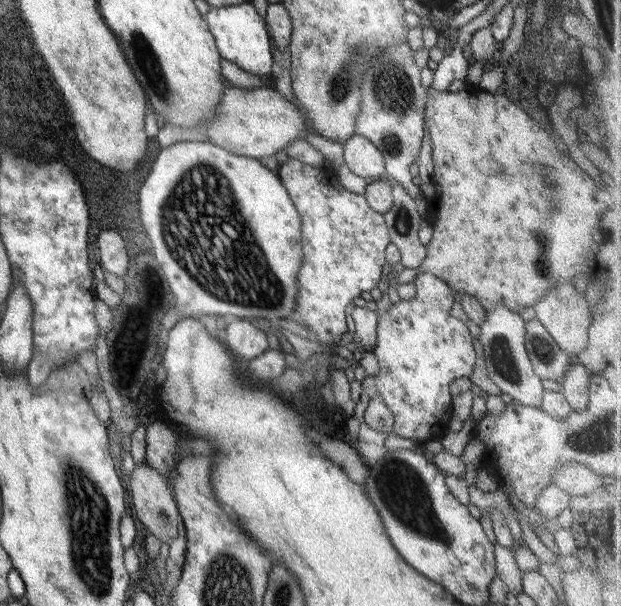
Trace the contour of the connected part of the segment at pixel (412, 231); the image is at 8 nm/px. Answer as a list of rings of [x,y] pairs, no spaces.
[[[392,183],[393,204],[383,214],[390,241],[400,250],[400,263],[417,269],[426,259],[427,246],[420,239],[420,228],[426,218],[420,216],[415,200],[398,183]]]

